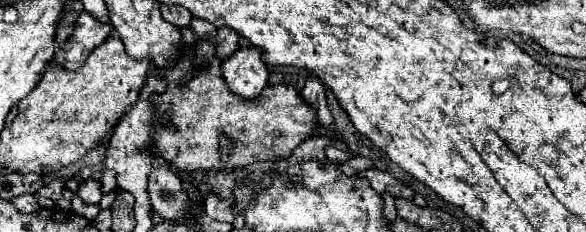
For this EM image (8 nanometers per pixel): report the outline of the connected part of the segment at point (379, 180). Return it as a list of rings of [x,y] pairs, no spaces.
[[[365,170],[361,176],[367,176],[371,186],[375,186],[373,190],[377,192],[389,192],[393,196],[403,196],[403,198],[413,198],[413,190],[403,184],[401,180],[397,180],[395,176],[391,176],[389,172],[383,172],[383,170]]]

